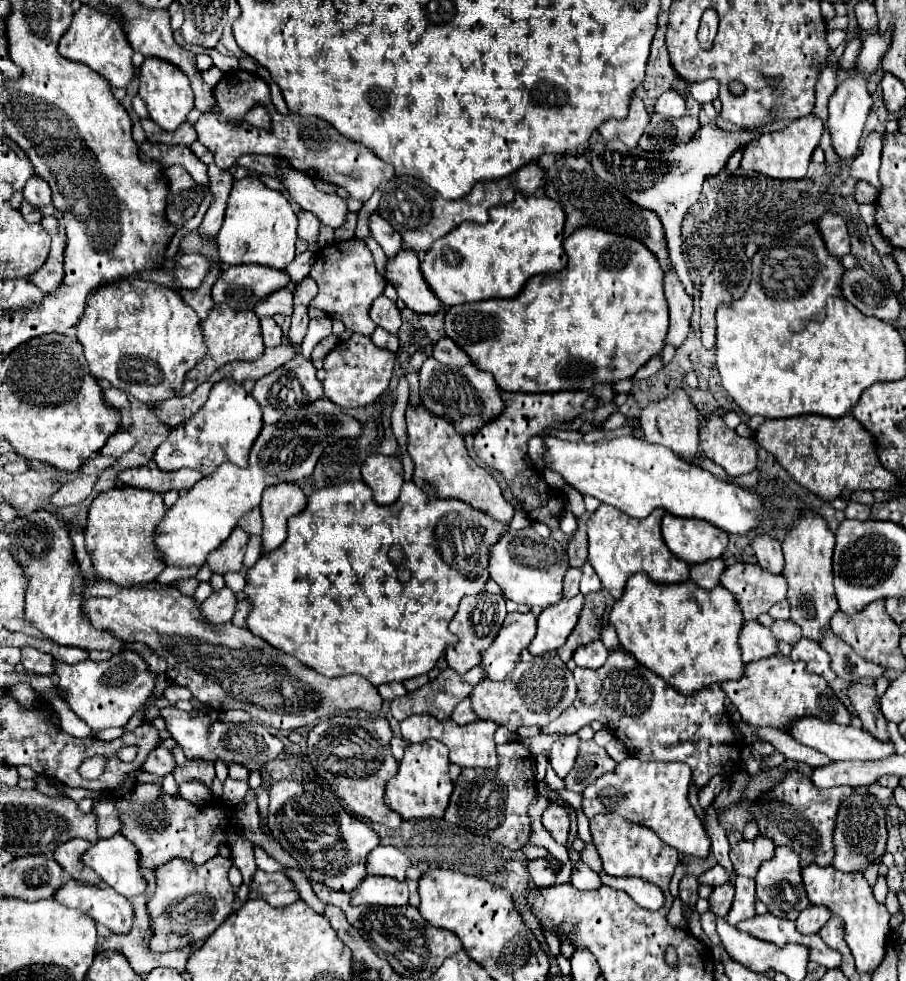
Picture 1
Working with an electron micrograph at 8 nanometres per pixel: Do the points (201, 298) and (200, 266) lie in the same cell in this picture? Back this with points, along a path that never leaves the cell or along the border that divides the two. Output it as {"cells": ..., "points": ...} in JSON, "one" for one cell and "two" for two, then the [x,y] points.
{"cells":"two","points":[[182,289],[194,290],[200,288],[201,284],[204,283],[205,278],[208,275],[210,275],[213,270],[221,268]]}

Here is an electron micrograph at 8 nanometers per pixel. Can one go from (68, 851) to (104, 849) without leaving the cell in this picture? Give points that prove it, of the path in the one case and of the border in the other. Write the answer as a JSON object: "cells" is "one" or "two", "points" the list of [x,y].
{"cells":"two","points":[[92,844],[91,848],[83,854],[83,862],[97,872],[104,881]]}

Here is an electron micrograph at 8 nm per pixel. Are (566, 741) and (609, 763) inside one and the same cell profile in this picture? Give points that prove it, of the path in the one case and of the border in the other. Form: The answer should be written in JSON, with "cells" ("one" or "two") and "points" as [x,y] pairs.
{"cells":"two","points":[[565,779],[569,775],[569,772],[572,772],[575,760],[577,759],[578,745],[580,744],[580,740]]}

